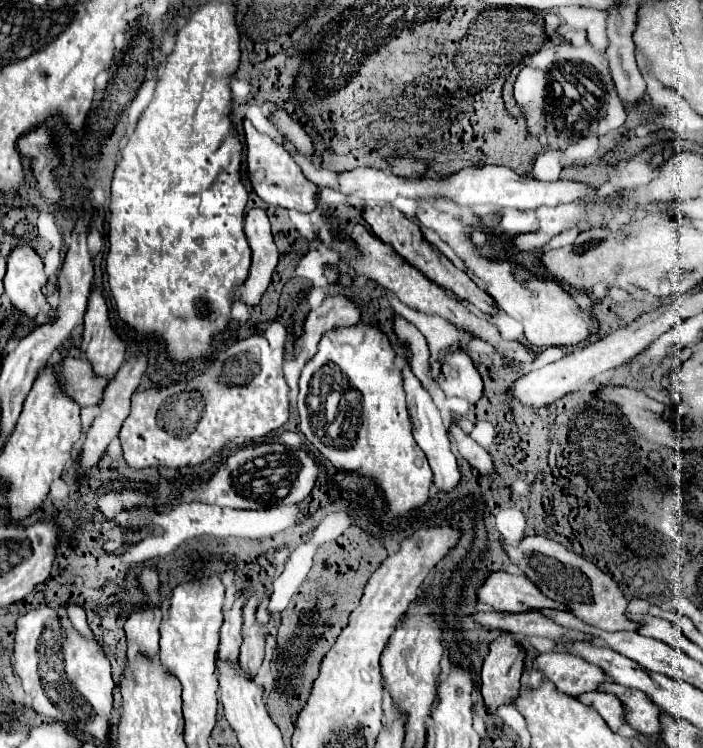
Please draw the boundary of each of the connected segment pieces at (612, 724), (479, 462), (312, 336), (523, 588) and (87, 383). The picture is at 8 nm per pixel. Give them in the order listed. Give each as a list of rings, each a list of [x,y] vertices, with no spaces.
[[[593,691],[589,695],[579,695],[579,699],[581,703],[593,707],[603,717],[603,721],[609,725],[611,731],[619,731],[621,725],[627,725],[625,705],[613,693]]]
[[[451,423],[449,433],[451,433],[453,441],[457,443],[457,449],[459,449],[461,457],[467,459],[471,467],[475,467],[483,475],[493,475],[495,473],[495,467],[493,467],[493,461],[491,461],[489,453],[481,445],[477,445],[471,437],[467,437],[467,433],[459,425]]]
[[[347,295],[327,297],[325,303],[317,309],[311,309],[305,321],[305,333],[295,343],[295,353],[301,349],[309,349],[309,355],[317,351],[317,343],[321,335],[339,325],[355,325],[361,319],[361,305],[349,299]]]
[[[491,573],[485,585],[479,589],[479,603],[485,603],[497,611],[529,613],[541,609],[559,609],[569,611],[567,605],[549,599],[525,577],[511,573]]]
[[[65,357],[61,365],[57,365],[65,391],[77,399],[81,407],[99,405],[103,399],[103,391],[109,385],[107,377],[97,377],[91,363],[87,359]]]

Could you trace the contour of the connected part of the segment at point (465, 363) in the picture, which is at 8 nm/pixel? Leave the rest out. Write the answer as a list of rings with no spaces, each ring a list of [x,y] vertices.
[[[451,351],[443,357],[439,387],[447,397],[461,397],[469,403],[477,403],[483,393],[481,375],[463,351]]]

